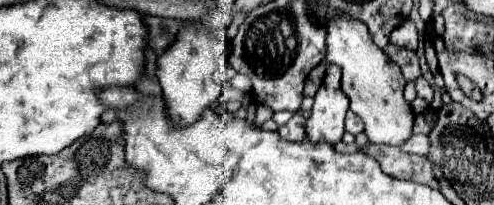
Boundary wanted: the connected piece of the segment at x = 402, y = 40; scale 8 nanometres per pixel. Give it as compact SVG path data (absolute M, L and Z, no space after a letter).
M408 19L400 27L396 27L394 33L390 35L390 43L396 45L396 47L404 47L404 49L416 51L418 49L418 33L416 33L414 23Z

